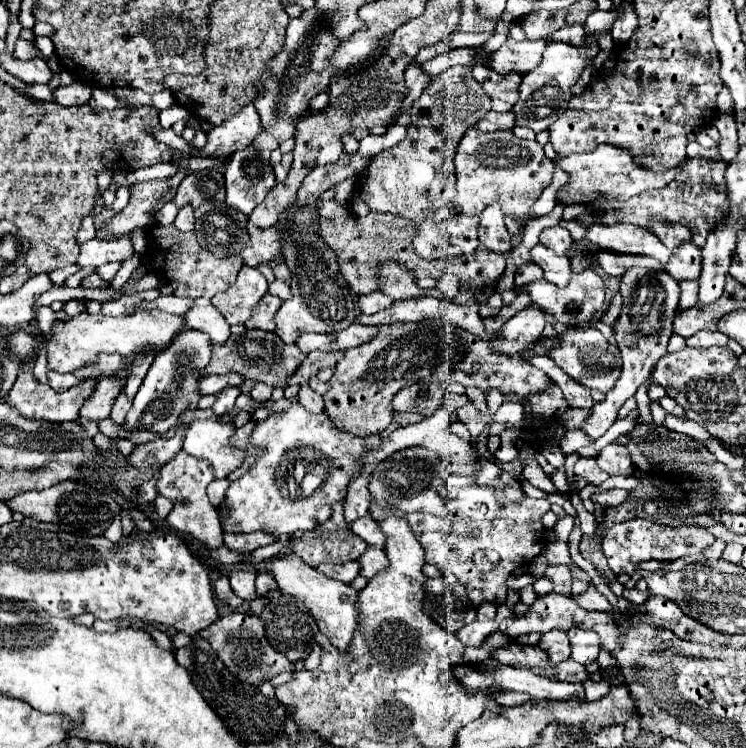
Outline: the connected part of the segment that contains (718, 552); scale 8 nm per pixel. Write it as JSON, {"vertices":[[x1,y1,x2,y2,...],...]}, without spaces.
{"vertices":[[716,539,715,543,705,550,702,551,702,554,705,556,706,559,709,560,717,560,721,558,722,552,726,547,726,543]]}

